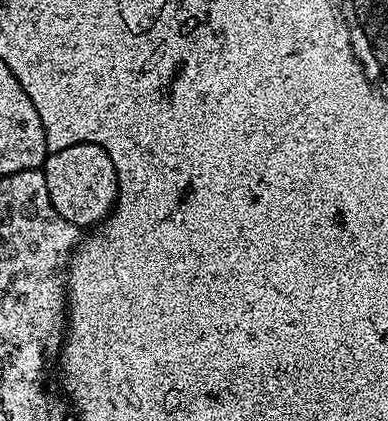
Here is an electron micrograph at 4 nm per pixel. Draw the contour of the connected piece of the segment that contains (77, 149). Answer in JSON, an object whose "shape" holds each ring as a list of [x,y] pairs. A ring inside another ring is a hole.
{"shape":[[[73,144],[58,152],[49,152],[42,170],[53,207],[66,222],[79,229],[101,224],[117,204],[118,176],[115,164],[108,151],[99,144]]]}

